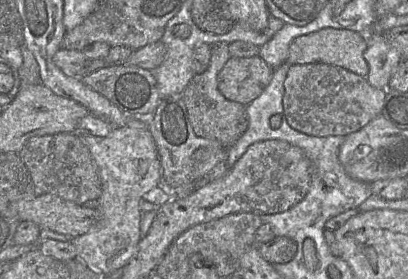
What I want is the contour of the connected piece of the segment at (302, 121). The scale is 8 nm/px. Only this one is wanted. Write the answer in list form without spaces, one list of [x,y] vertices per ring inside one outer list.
[[[326,63],[292,65],[284,81],[283,109],[288,124],[311,136],[346,136],[380,115],[387,89],[375,88],[366,78],[342,67]]]

